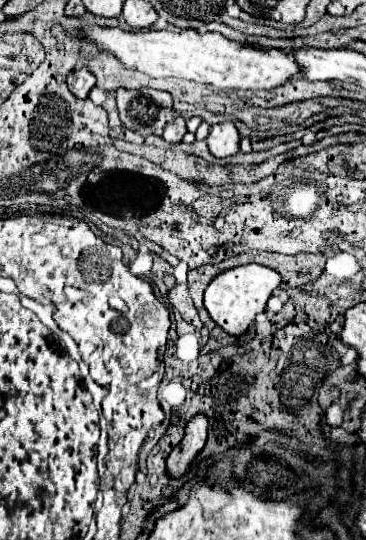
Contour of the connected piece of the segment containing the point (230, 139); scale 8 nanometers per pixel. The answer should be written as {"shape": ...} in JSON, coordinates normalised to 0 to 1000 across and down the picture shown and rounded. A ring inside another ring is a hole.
{"shape":[[[631,224],[582,231],[560,261],[566,261],[571,283],[593,294],[642,287],[653,280],[653,246]]]}

